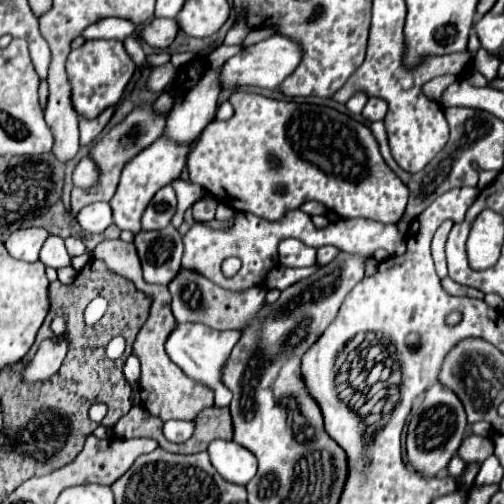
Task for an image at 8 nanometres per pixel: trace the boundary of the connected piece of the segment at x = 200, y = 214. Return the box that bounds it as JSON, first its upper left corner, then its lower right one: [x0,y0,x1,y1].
[193,197,217,223]

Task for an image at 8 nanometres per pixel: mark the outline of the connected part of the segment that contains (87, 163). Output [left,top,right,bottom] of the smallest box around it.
[73,159,99,189]

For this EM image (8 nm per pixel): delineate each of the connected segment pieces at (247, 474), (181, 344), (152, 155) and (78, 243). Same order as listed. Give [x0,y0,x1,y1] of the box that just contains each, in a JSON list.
[[207,439,257,485],[165,323,239,407],[111,139,191,233],[65,237,85,257]]

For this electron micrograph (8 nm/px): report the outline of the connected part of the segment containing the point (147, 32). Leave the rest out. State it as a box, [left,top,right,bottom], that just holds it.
[137,19,179,49]

